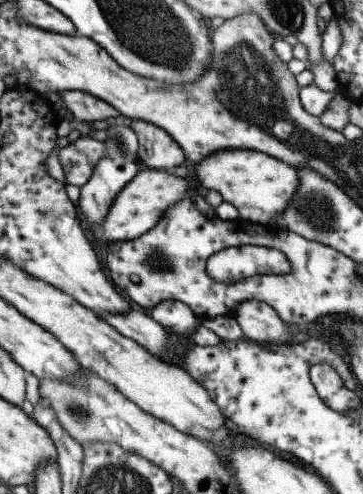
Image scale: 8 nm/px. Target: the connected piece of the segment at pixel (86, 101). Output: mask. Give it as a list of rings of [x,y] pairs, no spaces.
[[[62,91],[59,92],[59,98],[65,102],[65,108],[73,114],[75,120],[92,122],[120,117],[119,111],[86,91]]]

